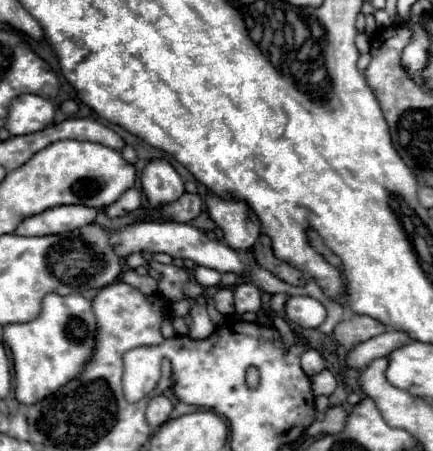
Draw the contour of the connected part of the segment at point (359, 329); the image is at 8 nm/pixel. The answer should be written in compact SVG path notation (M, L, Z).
M354 315L348 321L342 321L340 325L336 325L334 329L334 337L336 341L340 341L346 349L362 343L364 339L372 339L380 333L386 331L386 325L382 325L380 321L368 317L368 315Z

